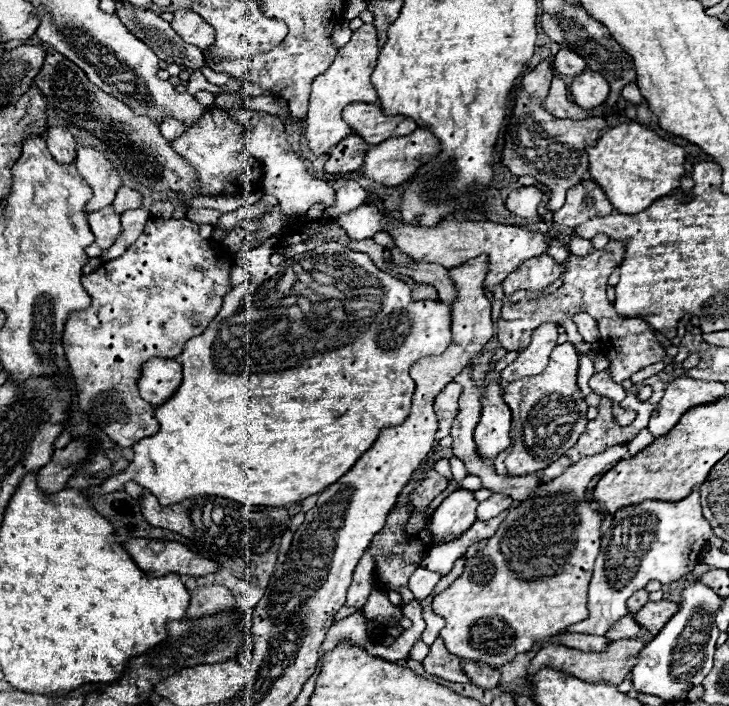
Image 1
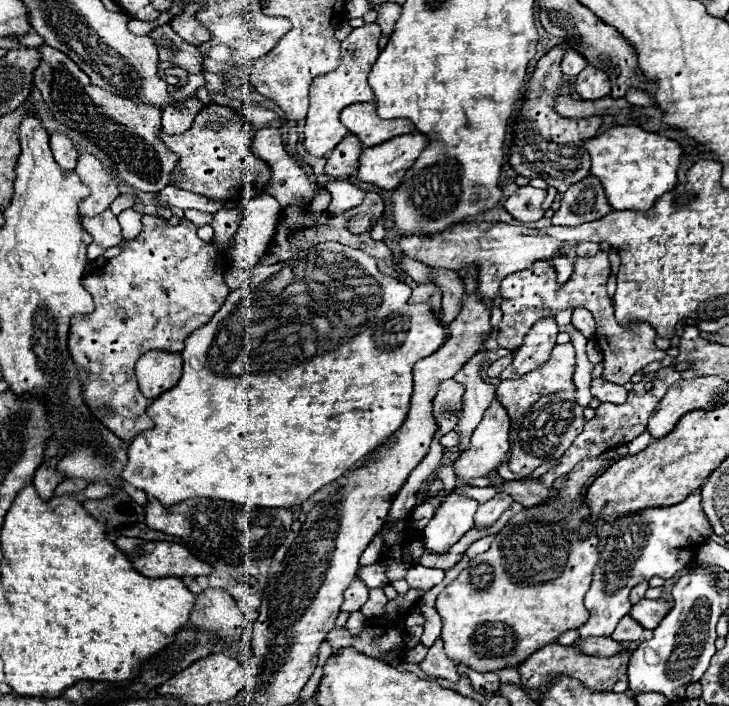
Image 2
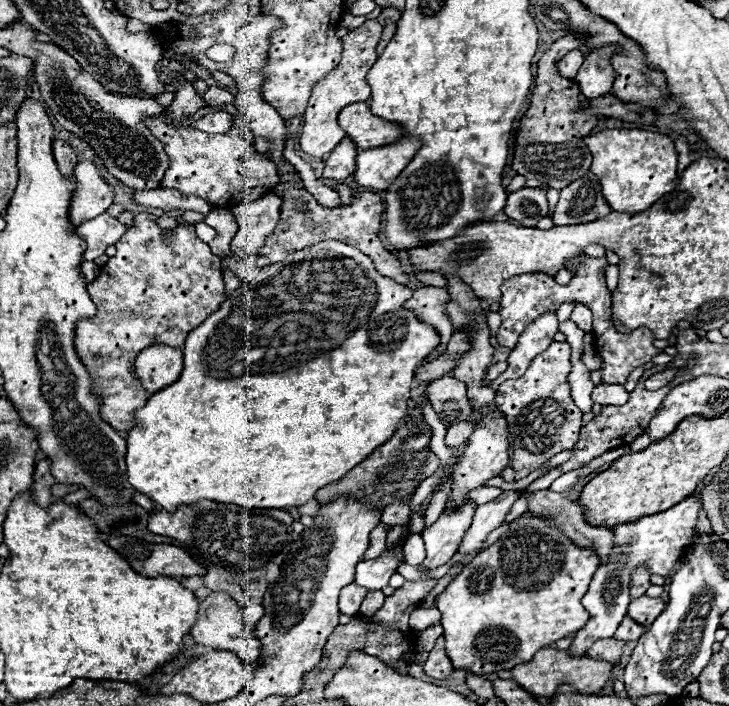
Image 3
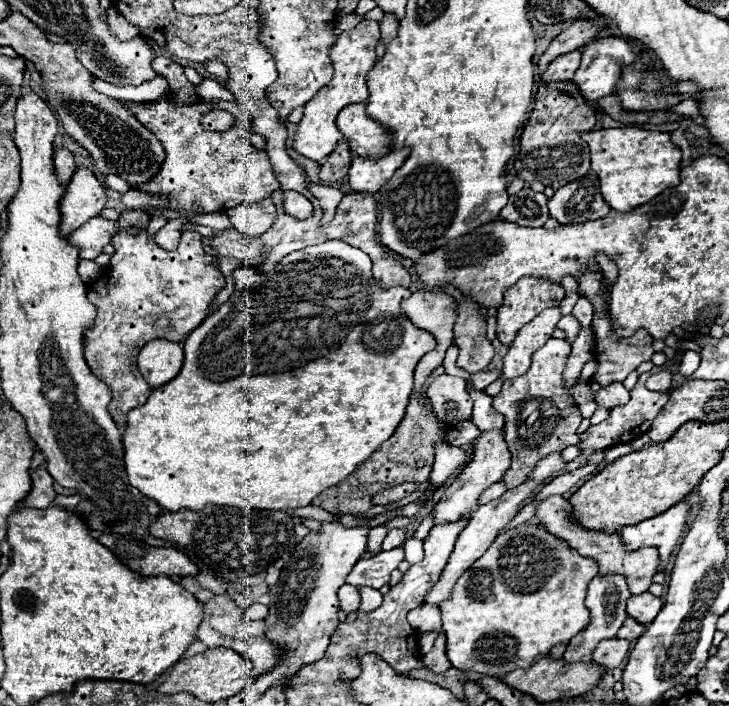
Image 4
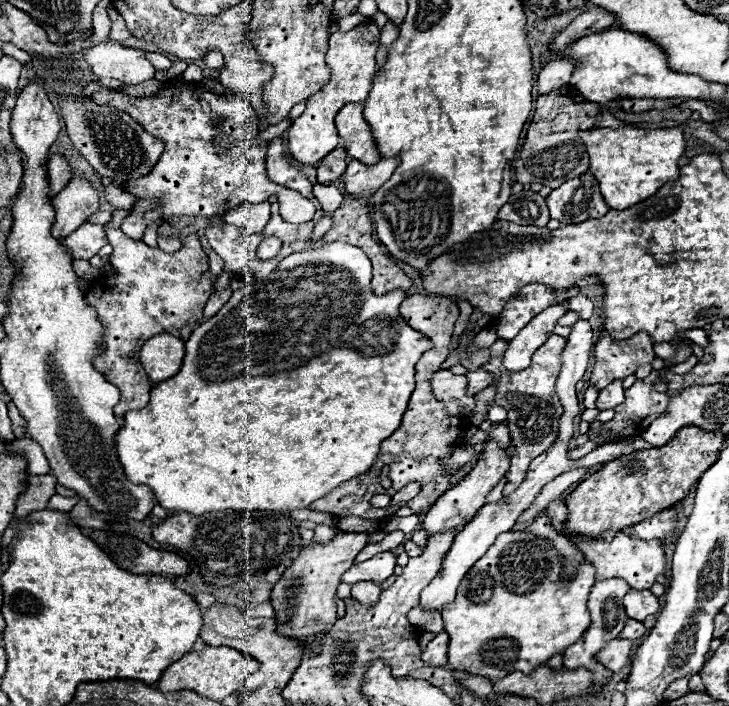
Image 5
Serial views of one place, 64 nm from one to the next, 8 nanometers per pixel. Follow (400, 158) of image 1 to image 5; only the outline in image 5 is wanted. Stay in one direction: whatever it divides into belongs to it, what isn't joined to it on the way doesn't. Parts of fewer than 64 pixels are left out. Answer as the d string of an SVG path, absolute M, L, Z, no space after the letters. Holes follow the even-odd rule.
M386 158L380 160L374 166L366 166L358 160L350 160L348 168L344 172L344 186L346 192L352 196L360 196L360 198L370 198L396 170L398 160L396 158Z

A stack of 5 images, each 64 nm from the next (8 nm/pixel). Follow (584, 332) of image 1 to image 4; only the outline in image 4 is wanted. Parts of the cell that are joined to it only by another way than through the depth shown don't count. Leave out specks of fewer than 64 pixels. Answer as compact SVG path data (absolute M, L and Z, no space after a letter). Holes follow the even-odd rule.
M578 298L572 314L574 314L576 320L580 322L580 326L590 326L592 314L594 314L594 306L588 302L588 298Z

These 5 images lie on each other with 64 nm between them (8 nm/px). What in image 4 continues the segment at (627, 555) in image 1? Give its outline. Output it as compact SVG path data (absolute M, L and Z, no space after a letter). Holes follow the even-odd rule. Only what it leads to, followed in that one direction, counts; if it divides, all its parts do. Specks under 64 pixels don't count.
M678 502L654 518L642 520L634 526L624 526L620 530L620 536L630 550L636 550L640 546L656 546L662 560L658 570L662 572L668 566L670 554L682 542L682 536L688 528L688 508L690 506L686 502ZM620 574L614 576L596 576L590 586L588 586L588 596L586 596L586 608L590 610L590 624L576 636L570 640L566 652L564 652L564 662L574 664L574 662L592 662L592 650L596 650L596 646L602 640L610 640L616 638L620 626L624 624L624 620L628 618L626 614L626 600L628 600L628 586L626 586L626 578Z

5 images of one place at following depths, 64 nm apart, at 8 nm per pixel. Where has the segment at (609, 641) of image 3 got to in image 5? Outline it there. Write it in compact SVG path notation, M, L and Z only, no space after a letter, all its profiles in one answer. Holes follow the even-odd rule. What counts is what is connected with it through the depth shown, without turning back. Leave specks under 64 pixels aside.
M616 638L616 640L608 642L608 646L604 646L604 650L600 650L600 654L596 658L604 666L608 666L608 670L620 672L628 666L628 662L632 658L632 642Z

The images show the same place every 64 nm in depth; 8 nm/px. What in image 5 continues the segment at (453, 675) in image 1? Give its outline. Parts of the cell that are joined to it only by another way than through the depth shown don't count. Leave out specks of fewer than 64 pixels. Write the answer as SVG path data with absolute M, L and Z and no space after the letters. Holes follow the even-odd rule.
M440 632L428 646L426 650L422 652L422 660L428 664L428 666L444 666L448 664L448 634L446 632Z

